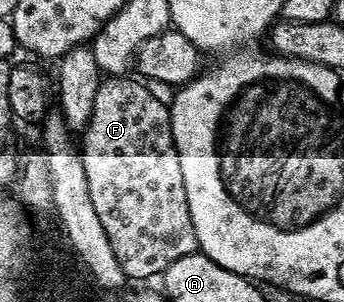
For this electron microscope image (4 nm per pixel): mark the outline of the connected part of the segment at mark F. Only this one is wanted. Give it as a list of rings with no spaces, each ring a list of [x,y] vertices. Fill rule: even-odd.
[[[101,79],[98,94],[94,94],[90,122],[82,133],[84,141],[78,144],[98,222],[102,222],[102,230],[106,230],[106,238],[110,240],[110,250],[114,250],[114,258],[129,281],[159,277],[170,262],[178,262],[178,258],[186,258],[186,254],[198,250],[194,226],[190,222],[190,206],[186,206],[186,186],[182,186],[182,162],[178,162],[178,150],[172,137],[169,105],[158,102],[158,98],[150,94],[147,83],[132,79]]]

